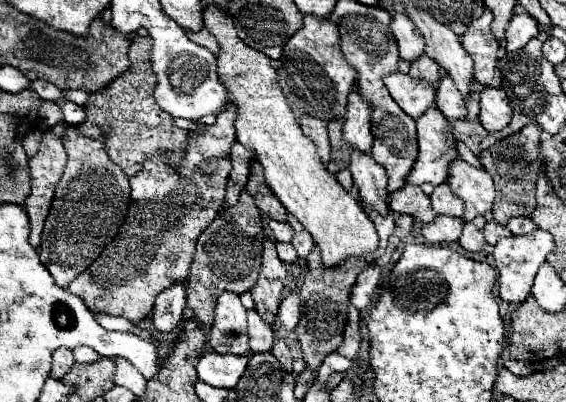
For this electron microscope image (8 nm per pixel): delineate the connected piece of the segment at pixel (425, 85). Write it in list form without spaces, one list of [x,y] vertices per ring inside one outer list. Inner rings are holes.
[[[390,73],[384,77],[384,85],[390,91],[392,99],[408,113],[412,119],[418,119],[434,103],[434,87],[424,79],[414,79],[404,73]]]

